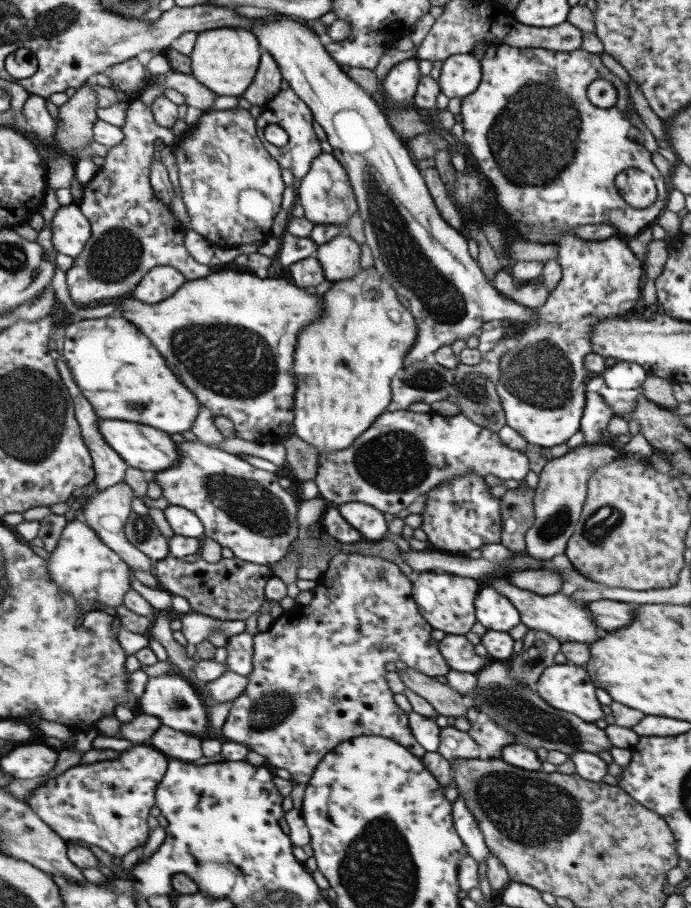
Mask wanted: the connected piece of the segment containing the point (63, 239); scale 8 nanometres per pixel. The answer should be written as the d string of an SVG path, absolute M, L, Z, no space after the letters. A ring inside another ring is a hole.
M77 203L59 205L49 224L52 247L57 253L75 258L90 235L90 224Z

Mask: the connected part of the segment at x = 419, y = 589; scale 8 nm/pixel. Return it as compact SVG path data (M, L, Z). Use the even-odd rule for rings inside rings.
M420 573L412 583L411 596L419 614L435 630L447 634L464 635L475 622L473 598L477 594L477 582L471 578L461 578L453 574Z

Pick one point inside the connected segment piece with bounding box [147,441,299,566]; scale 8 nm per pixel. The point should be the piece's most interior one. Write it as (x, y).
(242, 508)

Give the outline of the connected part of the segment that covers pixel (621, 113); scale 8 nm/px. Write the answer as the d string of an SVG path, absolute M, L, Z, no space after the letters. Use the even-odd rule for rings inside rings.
M489 45L478 59L480 64L480 81L477 85L477 89L471 93L471 95L461 99L459 116L461 116L460 123L463 127L463 135L460 140L467 146L467 150L471 152L471 156L473 156L473 160L477 163L477 168L479 168L479 174L483 175L490 190L494 193L493 201L496 203L497 210L505 214L505 218L509 220L510 224L522 226L518 228L520 238L532 240L533 243L537 244L555 244L554 240L560 236L560 232L572 230L574 226L601 223L611 223L618 230L619 235L627 235L630 237L636 235L642 228L655 222L665 209L669 187L661 174L656 170L655 166L653 166L651 153L647 151L641 143L639 144L627 137L626 132L629 132L631 123L625 119L625 111L633 109L633 104L631 104L631 100L629 99L629 92L621 80L601 64L598 54L585 52L585 50L581 50L581 48L571 52L553 52L541 48L519 49L507 45ZM598 78L610 82L617 88L617 102L616 105L611 106L611 108L596 108L587 100L585 94L587 86ZM627 168L637 168L639 171L649 174L651 179L654 180L656 197L649 206L645 208L633 208L620 198L616 186L614 185L614 179L619 172Z

